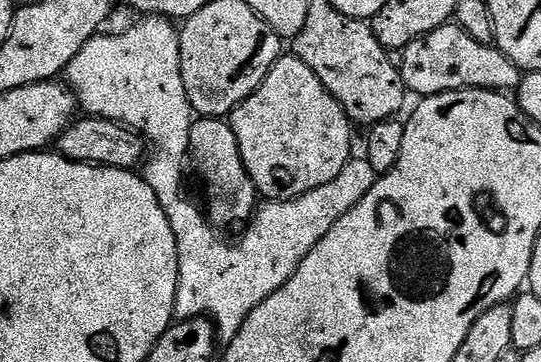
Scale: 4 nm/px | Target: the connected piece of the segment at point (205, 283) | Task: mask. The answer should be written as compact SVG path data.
M143 16L138 20L140 22L136 26L120 34L100 32L89 39L85 48L81 48L81 52L77 52L77 56L73 56L67 65L65 82L84 115L118 122L120 126L142 134L149 143L149 157L141 167L141 177L149 184L149 188L153 188L153 196L157 196L165 216L169 216L169 228L173 228L173 236L177 240L179 283L175 297L175 318L210 318L215 324L218 341L226 344L233 340L233 336L237 336L237 332L241 332L241 324L245 324L249 312L253 312L261 300L269 300L269 296L273 296L281 284L291 279L301 260L305 260L305 256L317 248L325 232L329 232L329 228L333 228L333 224L337 224L345 212L357 208L357 204L369 196L369 188L373 188L377 176L366 157L352 156L345 168L341 168L341 172L329 180L329 184L321 184L321 188L313 188L313 192L305 192L284 202L264 201L256 209L246 227L248 230L236 246L215 242L216 227L204 217L200 207L198 210L193 203L183 199L183 166L175 159L175 134L185 136L193 128L193 111L185 92L185 80L181 80L179 30L174 21L162 16Z

